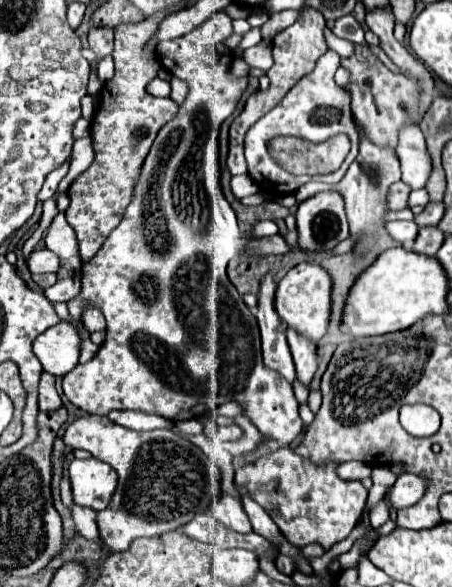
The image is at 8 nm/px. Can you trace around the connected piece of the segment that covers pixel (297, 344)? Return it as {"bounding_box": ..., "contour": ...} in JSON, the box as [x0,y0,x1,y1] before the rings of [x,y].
{"bounding_box":[286,328,318,384],"contour":[[[288,328],[286,336],[288,336],[288,346],[290,346],[290,352],[292,352],[296,368],[296,378],[302,384],[310,384],[310,380],[312,380],[316,368],[318,368],[318,362],[316,362],[316,342],[296,334],[292,328]]]}

